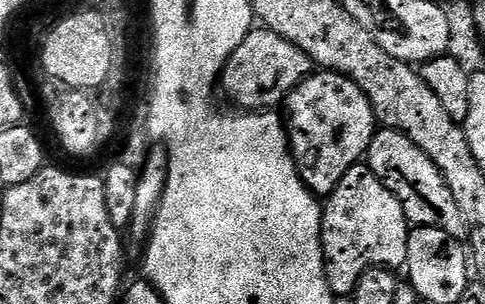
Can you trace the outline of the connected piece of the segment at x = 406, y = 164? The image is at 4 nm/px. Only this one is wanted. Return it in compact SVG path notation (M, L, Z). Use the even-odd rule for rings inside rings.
M382 127L371 138L367 163L370 173L381 180L383 186L387 186L391 194L395 194L395 198L399 198L403 214L410 225L418 228L438 228L459 241L468 241L469 227L463 210L459 208L459 202L455 202L451 186L445 181L439 166L435 166L429 155L419 150L415 142L411 142L411 138L393 128Z

